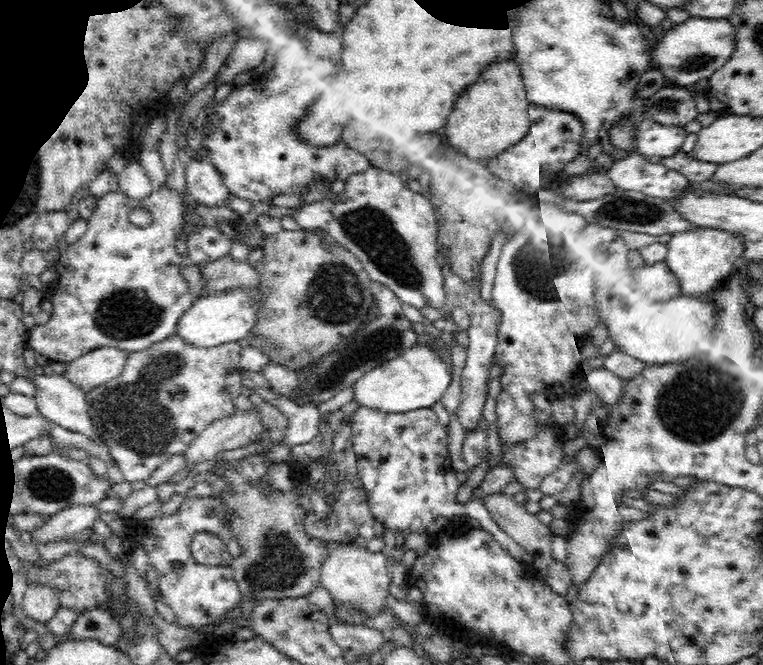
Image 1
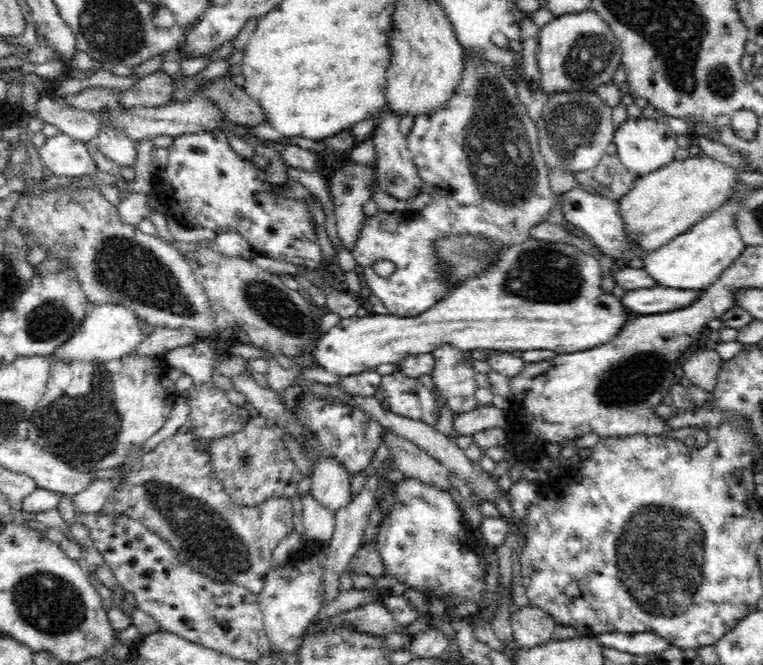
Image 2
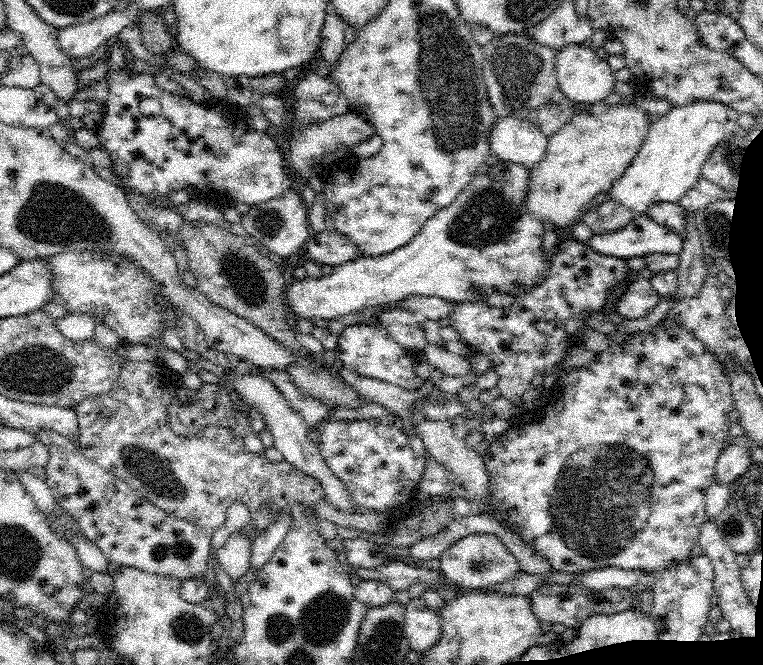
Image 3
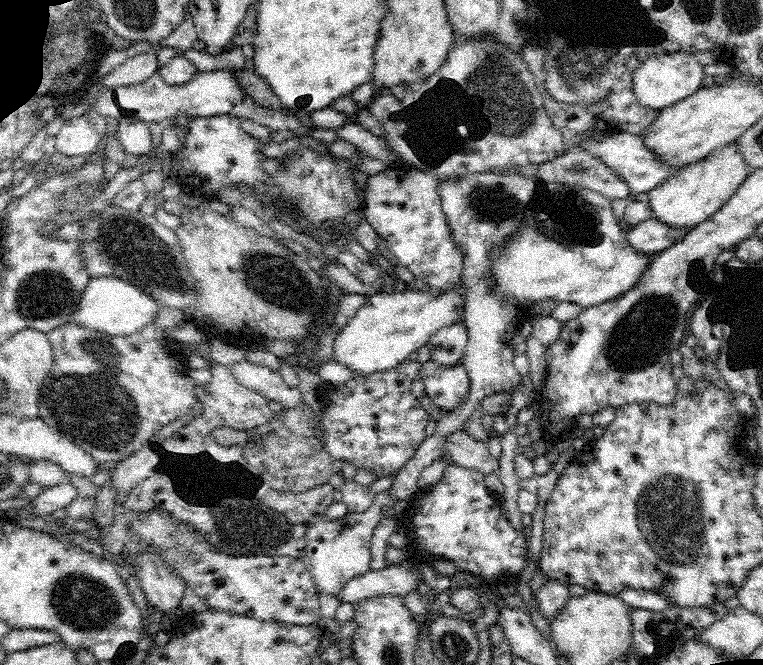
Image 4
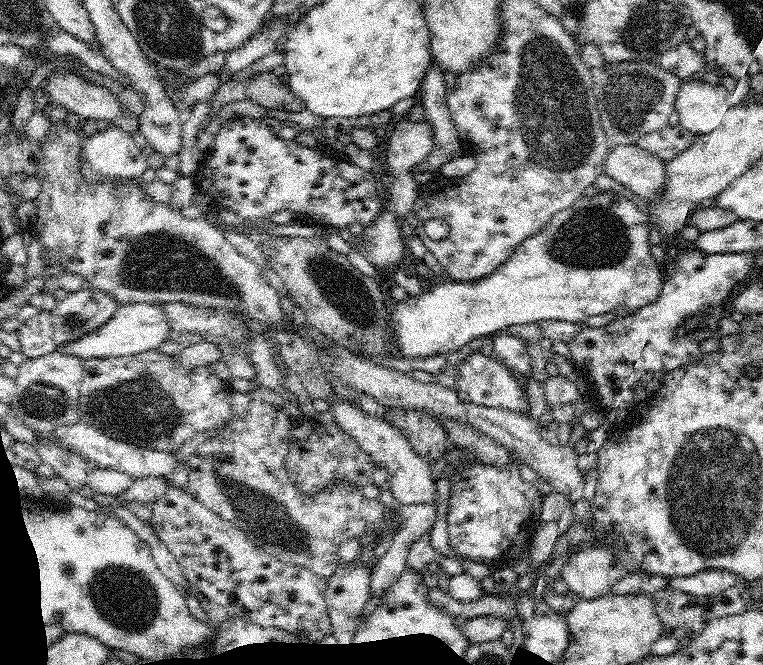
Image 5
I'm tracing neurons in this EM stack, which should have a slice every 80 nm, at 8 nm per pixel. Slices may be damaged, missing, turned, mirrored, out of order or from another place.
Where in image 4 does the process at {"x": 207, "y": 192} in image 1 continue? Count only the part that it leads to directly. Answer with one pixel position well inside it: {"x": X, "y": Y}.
{"x": 135, "y": 137}

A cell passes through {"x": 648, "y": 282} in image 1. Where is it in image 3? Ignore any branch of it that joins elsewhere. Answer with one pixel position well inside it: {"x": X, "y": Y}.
{"x": 643, "y": 236}

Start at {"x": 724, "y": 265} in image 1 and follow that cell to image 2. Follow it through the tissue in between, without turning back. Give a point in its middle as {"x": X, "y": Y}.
{"x": 691, "y": 263}

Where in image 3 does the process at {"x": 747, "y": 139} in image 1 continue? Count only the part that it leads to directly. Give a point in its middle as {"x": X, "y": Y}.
{"x": 582, "y": 75}

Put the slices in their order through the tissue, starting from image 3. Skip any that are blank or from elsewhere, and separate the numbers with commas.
3, 5, 2, 4, 1

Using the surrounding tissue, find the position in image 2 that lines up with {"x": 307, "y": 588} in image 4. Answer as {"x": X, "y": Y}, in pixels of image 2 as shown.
{"x": 258, "y": 629}

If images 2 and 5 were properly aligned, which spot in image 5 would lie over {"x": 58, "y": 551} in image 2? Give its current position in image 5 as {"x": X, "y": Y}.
{"x": 128, "y": 542}

